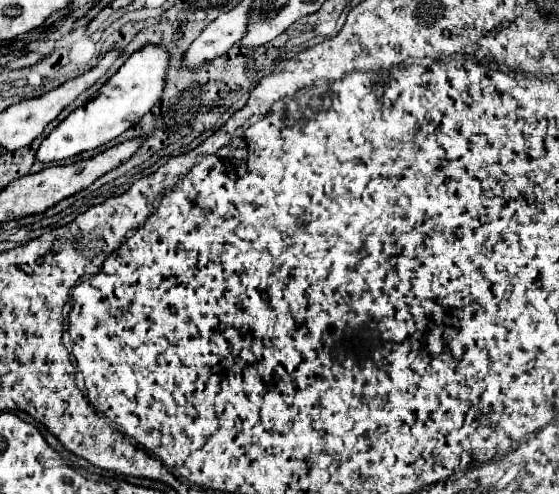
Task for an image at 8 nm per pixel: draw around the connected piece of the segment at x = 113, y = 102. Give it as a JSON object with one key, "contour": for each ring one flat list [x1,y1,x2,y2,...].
{"contour":[[146,45,138,53,132,53,126,63,100,87,98,95,86,105,72,111,38,147,36,157,42,163,56,163,78,155,88,149,96,149,126,129,130,129,142,115,146,115,154,105,158,105,158,97,162,97,162,87,166,83,166,71,170,65,170,53,162,45]]}

